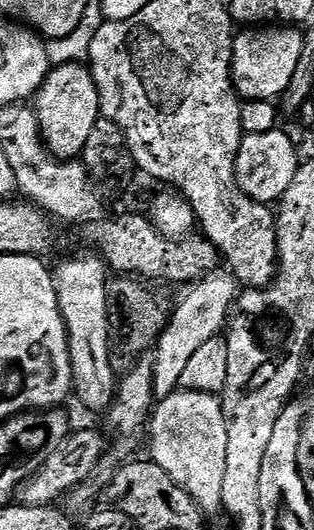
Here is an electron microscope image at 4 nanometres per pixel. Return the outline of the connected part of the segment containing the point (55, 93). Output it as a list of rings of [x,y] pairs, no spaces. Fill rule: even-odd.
[[[78,61],[57,65],[48,73],[33,101],[47,150],[60,161],[82,158],[85,142],[101,119],[99,92],[90,68]]]

